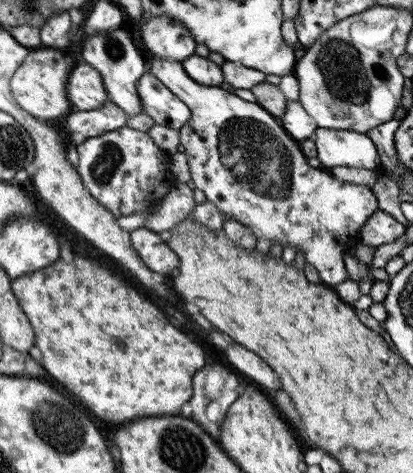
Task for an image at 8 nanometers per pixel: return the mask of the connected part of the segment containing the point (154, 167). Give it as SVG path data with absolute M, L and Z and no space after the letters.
M122 127L87 138L76 150L83 185L116 218L150 208L150 202L161 199L177 183L170 171L170 154L158 148L147 132Z

